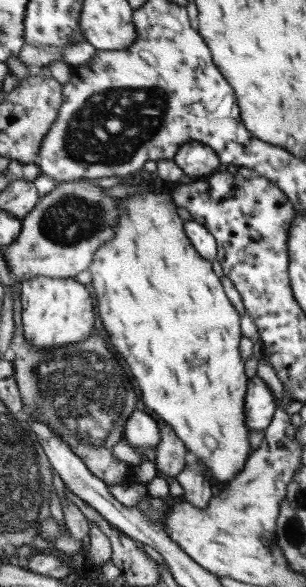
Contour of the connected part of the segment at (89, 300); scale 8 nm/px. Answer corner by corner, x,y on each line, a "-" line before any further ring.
38,276
32,277
22,283
20,297
22,297
23,305
23,326
27,333
28,341
31,341
34,348
40,350
52,350
58,347
64,347
88,340
94,331
94,323
98,316
98,308
94,307
94,297
88,291
88,287
84,283
78,283
76,279
60,277

